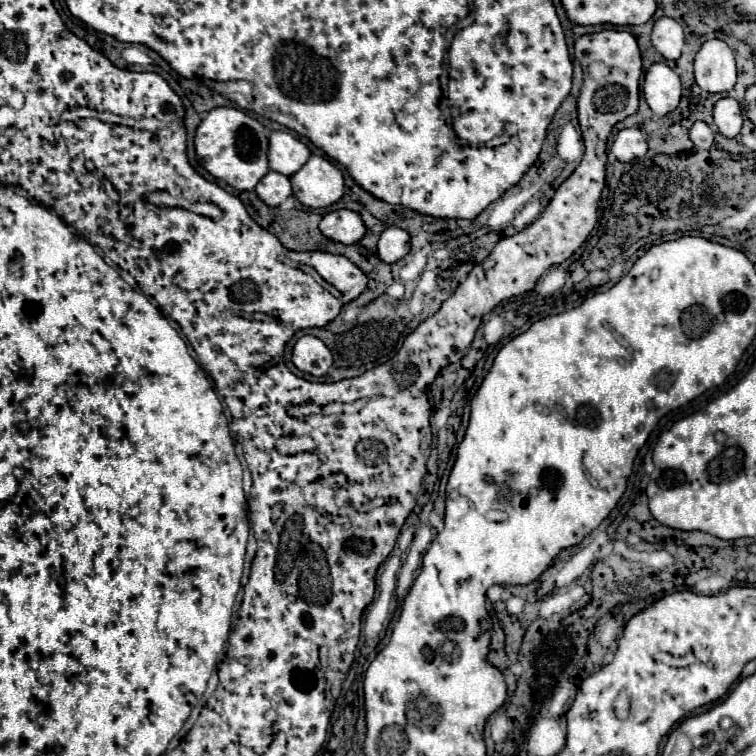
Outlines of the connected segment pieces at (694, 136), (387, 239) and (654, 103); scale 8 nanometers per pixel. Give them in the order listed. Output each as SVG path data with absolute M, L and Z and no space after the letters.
M695 122L693 128L691 128L691 132L689 132L689 136L691 136L691 142L695 144L695 148L707 150L707 148L711 148L711 144L713 144L715 132L713 132L713 128L707 126L705 122Z
M389 226L381 236L377 244L377 254L383 262L393 264L409 254L409 234L401 228Z
M655 62L645 74L643 94L649 108L657 116L665 116L679 104L681 80L665 62Z

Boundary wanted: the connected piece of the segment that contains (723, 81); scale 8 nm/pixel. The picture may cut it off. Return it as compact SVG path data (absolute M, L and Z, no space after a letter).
M719 38L707 40L695 54L695 82L701 90L727 94L737 82L733 50Z

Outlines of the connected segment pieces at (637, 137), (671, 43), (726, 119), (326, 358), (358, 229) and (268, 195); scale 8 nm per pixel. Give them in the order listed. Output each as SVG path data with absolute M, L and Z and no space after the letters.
M627 128L617 134L617 138L611 146L611 152L617 156L617 160L631 162L639 156L645 156L647 140L639 128Z
M663 16L655 22L651 32L651 42L655 50L665 56L665 60L677 60L681 56L681 48L685 44L685 34L679 22Z
M729 96L715 102L713 122L715 122L719 134L723 134L727 138L735 138L741 130L741 124L743 124L743 114L739 108L739 102Z
M303 336L293 346L293 364L311 376L323 376L333 364L329 348L315 336Z
M333 210L321 218L319 230L333 242L357 244L365 234L365 224L353 210Z
M267 172L255 186L255 192L267 206L279 206L293 194L289 178L279 172Z

